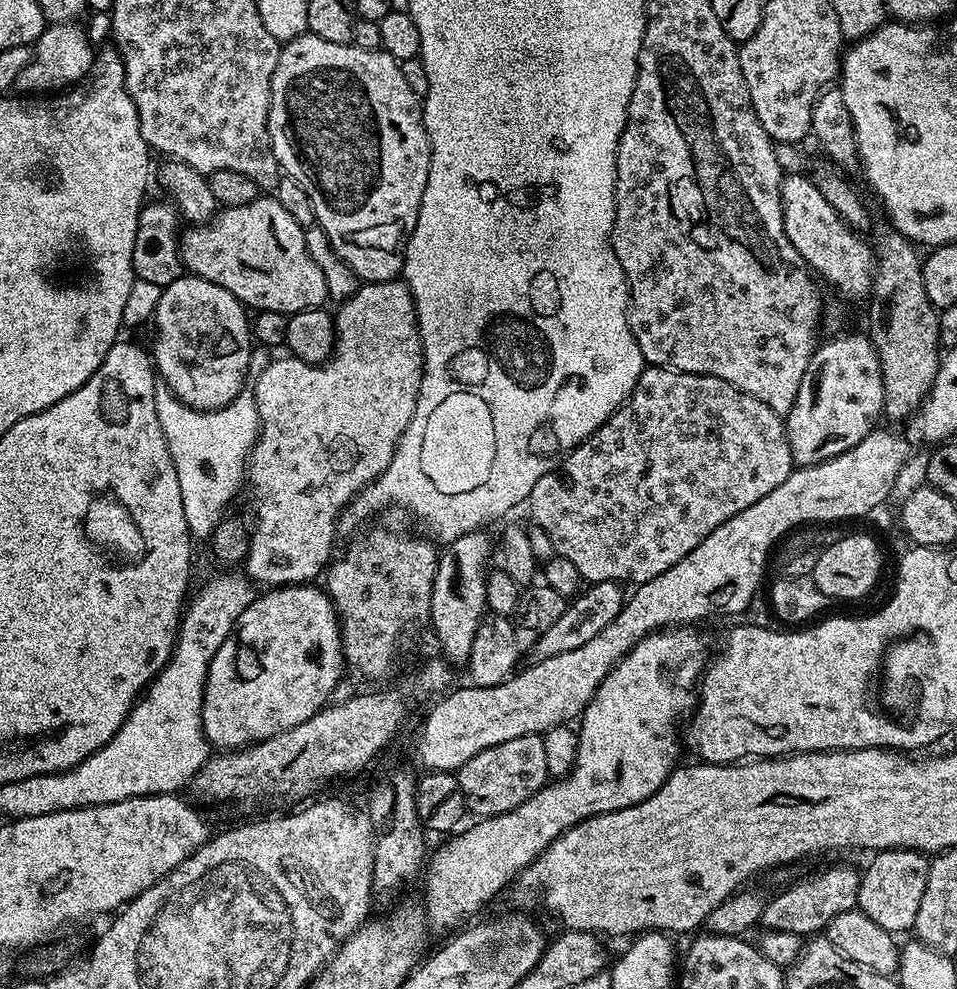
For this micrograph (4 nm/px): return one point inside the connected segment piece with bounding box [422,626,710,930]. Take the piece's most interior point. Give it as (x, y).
(627, 745)

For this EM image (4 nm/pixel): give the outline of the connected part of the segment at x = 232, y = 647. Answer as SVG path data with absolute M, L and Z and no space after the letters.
M297 582L285 584L282 588L268 588L257 595L242 610L238 622L234 626L232 633L218 646L218 654L210 662L210 670L206 678L204 687L204 701L202 702L202 726L204 727L204 737L208 739L209 745L216 750L235 750L247 748L249 744L258 744L266 738L274 738L274 734L282 734L282 730L294 730L294 726L302 726L306 718L314 718L321 708L325 707L333 699L332 691L340 684L340 675L346 672L344 663L344 647L340 642L340 622L336 618L336 607L332 605L332 600L323 587L315 588L317 585L312 582Z

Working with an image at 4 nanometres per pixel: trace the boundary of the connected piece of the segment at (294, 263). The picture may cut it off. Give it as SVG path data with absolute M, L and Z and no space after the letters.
M261 194L249 204L217 211L207 224L185 227L180 242L180 258L183 267L191 275L201 276L230 290L234 298L252 310L278 310L291 314L311 308L324 308L324 300L329 299L326 278L322 278L318 262L314 262L306 250L304 229L298 222L294 222L294 218L290 218L290 214L286 214L282 202L278 202L272 194Z

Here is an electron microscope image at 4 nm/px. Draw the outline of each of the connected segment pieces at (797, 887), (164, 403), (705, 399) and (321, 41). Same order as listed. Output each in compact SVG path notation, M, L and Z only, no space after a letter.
M836 864L833 868L824 868L805 880L789 886L785 892L769 899L762 910L760 924L769 932L789 932L801 938L812 938L823 933L828 923L838 914L851 912L856 908L860 872L848 864Z
M160 386L156 389L156 409L158 422L162 426L162 434L166 438L166 446L170 450L170 458L174 458L174 470L178 474L178 486L182 489L182 510L186 510L186 526L197 541L207 541L217 524L222 519L222 513L229 506L224 503L224 484L218 482L218 449L246 448L252 451L248 436L252 436L252 428L248 428L248 420L252 420L252 403L256 401L256 392L245 392L243 389L224 408L213 412L203 412L197 408L186 406L172 395L169 388Z
M648 366L638 378L631 396L624 401L623 406L617 408L601 428L594 430L590 438L583 440L578 447L563 457L555 470L538 478L538 482L534 482L534 490L530 490L526 508L532 511L531 523L542 526L550 542L554 542L556 555L578 566L581 581L593 585L607 580L617 582L629 580L632 586L639 586L670 570L674 562L682 562L682 558L686 558L686 554L690 554L690 550L694 550L694 546L698 546L710 533L718 530L722 522L734 518L734 514L746 510L746 506L754 506L758 498L766 498L766 494L770 494L774 486L782 486L782 482L786 482L786 478L792 471L794 471L794 465L790 444L786 438L784 420L774 410L770 410L766 402L758 402L758 398L738 390L738 386L730 386L730 382L722 382L722 378Z
M311 34L296 36L281 47L278 66L272 75L272 93L270 94L270 110L268 111L268 133L272 139L272 149L281 169L306 190L310 202L314 206L316 224L330 238L334 250L344 259L346 266L354 270L361 281L373 284L383 280L395 280L401 275L404 267L404 246L418 222L418 210L422 202L422 194L426 190L426 178L430 170L432 151L428 145L428 131L424 129L424 109L421 97L410 90L400 69L401 61L394 59L389 52L383 50L362 50L349 42L326 42L326 38L318 38Z

